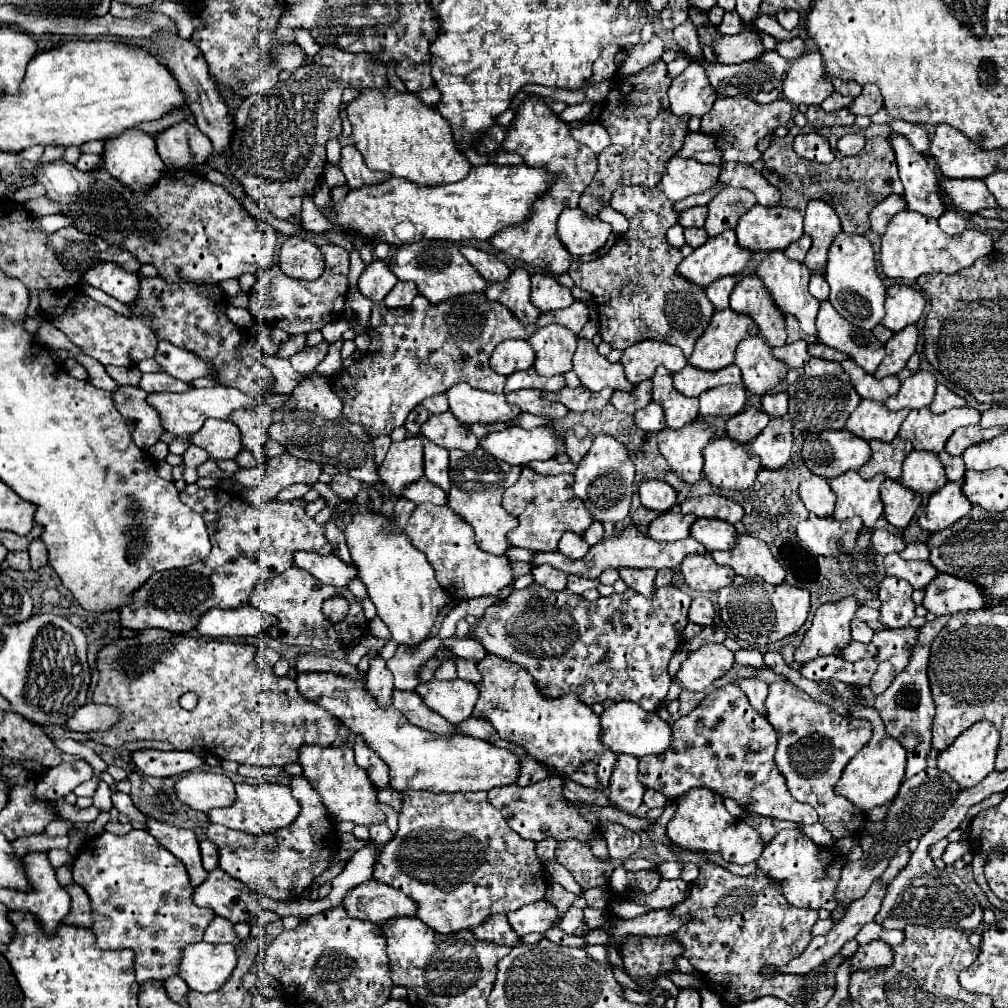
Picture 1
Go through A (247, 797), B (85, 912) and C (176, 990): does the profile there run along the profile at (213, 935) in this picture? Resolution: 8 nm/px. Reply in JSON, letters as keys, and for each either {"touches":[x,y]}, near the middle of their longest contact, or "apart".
{"A":"apart","B":"apart","C":"apart"}

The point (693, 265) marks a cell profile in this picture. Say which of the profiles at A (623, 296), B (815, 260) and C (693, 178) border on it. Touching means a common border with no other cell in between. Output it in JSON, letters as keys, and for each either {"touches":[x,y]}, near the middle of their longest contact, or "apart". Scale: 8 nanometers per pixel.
{"A":{"touches":[684,276]},"B":"apart","C":"apart"}

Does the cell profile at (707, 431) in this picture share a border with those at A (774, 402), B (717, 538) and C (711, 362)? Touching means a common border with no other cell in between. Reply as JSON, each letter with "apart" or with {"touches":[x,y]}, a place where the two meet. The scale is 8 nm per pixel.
{"A":"apart","B":"apart","C":"apart"}

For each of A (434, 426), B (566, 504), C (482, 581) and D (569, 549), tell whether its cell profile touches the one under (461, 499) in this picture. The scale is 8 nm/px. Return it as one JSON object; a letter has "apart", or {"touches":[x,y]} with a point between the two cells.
{"A":{"touches":[463,450]},"B":{"touches":[510,514]},"C":{"touches":[473,532]},"D":"apart"}

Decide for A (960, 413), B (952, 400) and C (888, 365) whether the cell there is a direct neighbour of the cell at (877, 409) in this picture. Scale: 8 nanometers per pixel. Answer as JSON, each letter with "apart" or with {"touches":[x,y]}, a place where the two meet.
{"A":{"touches":[902,422]},"B":"apart","C":"apart"}

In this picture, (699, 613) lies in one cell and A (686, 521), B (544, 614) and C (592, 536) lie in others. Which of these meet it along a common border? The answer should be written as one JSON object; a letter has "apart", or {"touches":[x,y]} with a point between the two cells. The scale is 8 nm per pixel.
{"A":"apart","B":{"touches":[689,608]},"C":"apart"}

